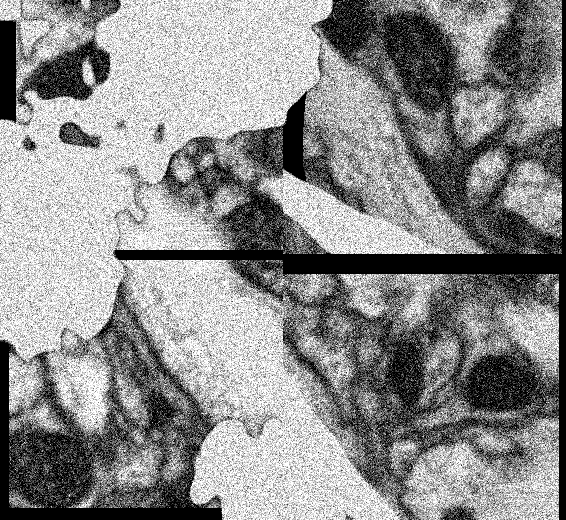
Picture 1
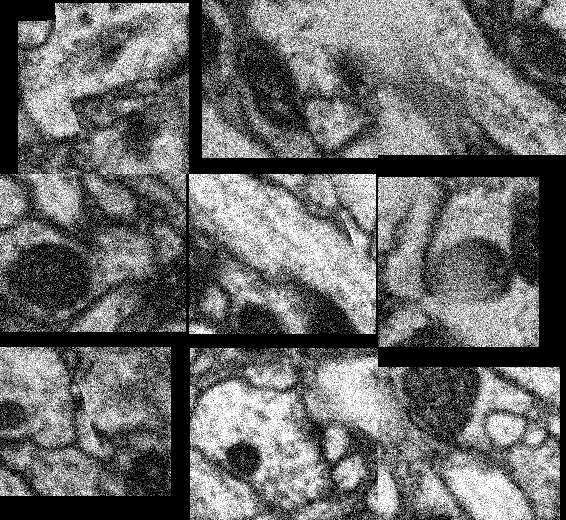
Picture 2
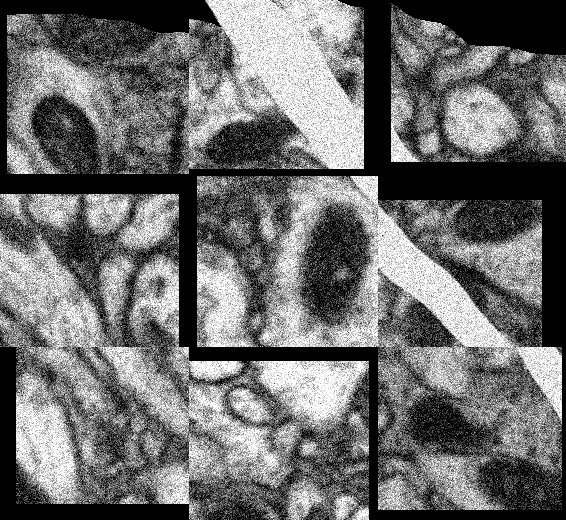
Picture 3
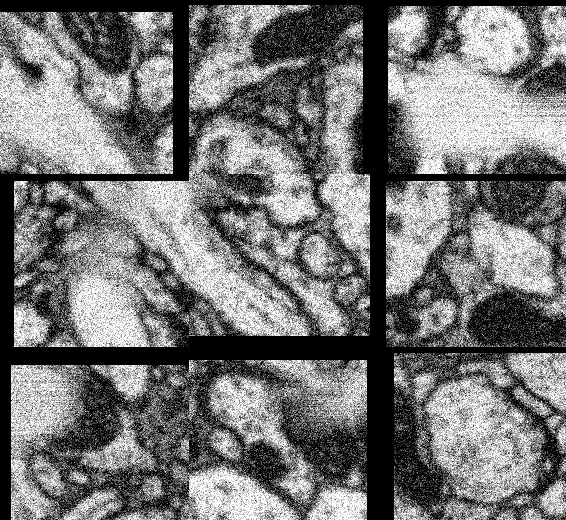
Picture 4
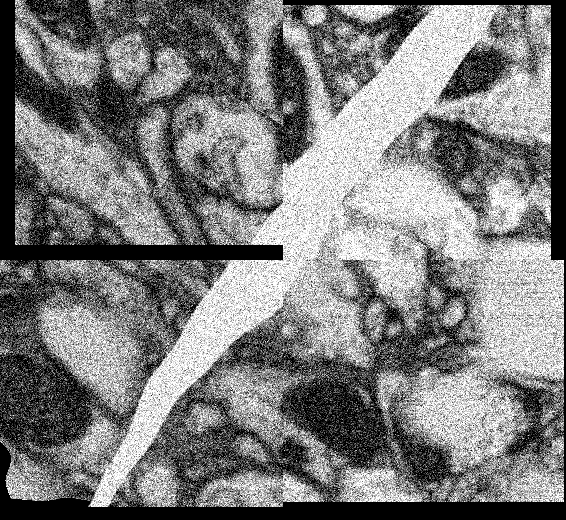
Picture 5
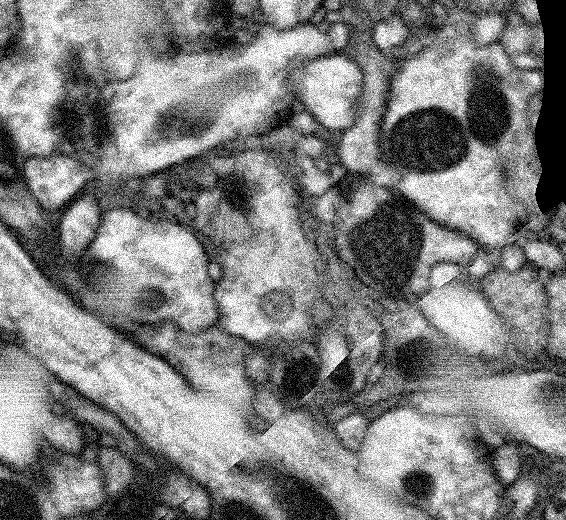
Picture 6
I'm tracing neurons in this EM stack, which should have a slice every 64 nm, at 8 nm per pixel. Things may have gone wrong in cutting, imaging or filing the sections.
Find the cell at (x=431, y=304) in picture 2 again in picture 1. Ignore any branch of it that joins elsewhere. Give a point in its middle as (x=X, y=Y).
(x=242, y=169)

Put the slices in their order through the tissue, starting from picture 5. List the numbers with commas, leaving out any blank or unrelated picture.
5, 3, 4, 1, 6, 2

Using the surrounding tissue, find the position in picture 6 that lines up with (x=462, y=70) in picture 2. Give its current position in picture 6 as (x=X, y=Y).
(x=18, y=307)

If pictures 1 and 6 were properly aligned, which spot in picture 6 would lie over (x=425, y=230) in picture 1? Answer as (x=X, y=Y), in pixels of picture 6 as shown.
(x=22, y=300)

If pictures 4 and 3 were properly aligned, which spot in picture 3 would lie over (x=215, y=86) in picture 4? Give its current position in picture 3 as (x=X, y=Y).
(x=162, y=219)

